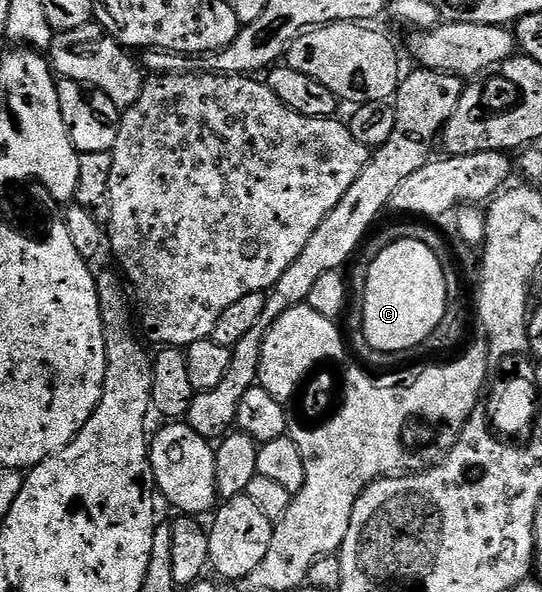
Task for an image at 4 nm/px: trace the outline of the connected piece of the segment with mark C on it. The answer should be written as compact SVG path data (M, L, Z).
M404 235L401 241L389 240L385 249L379 250L368 266L368 277L362 282L364 289L364 337L372 349L381 355L389 353L407 354L407 349L420 349L427 337L432 336L434 327L442 323L442 315L448 306L446 279L438 255L418 239Z

